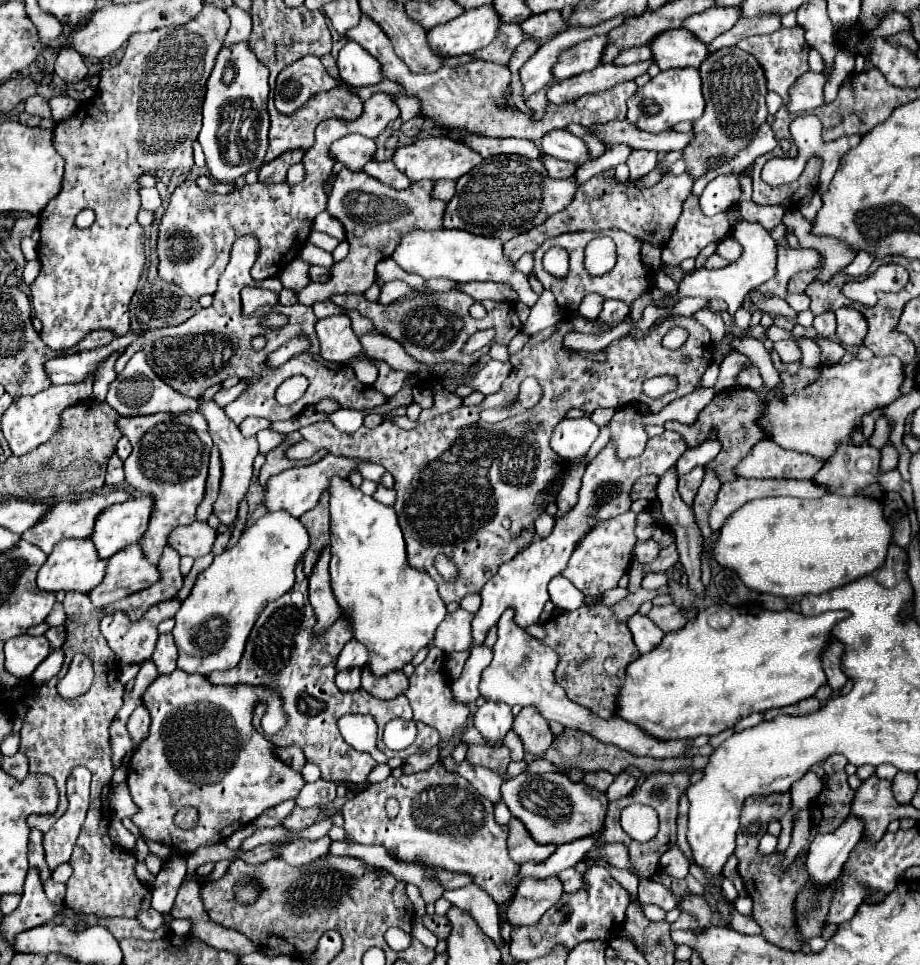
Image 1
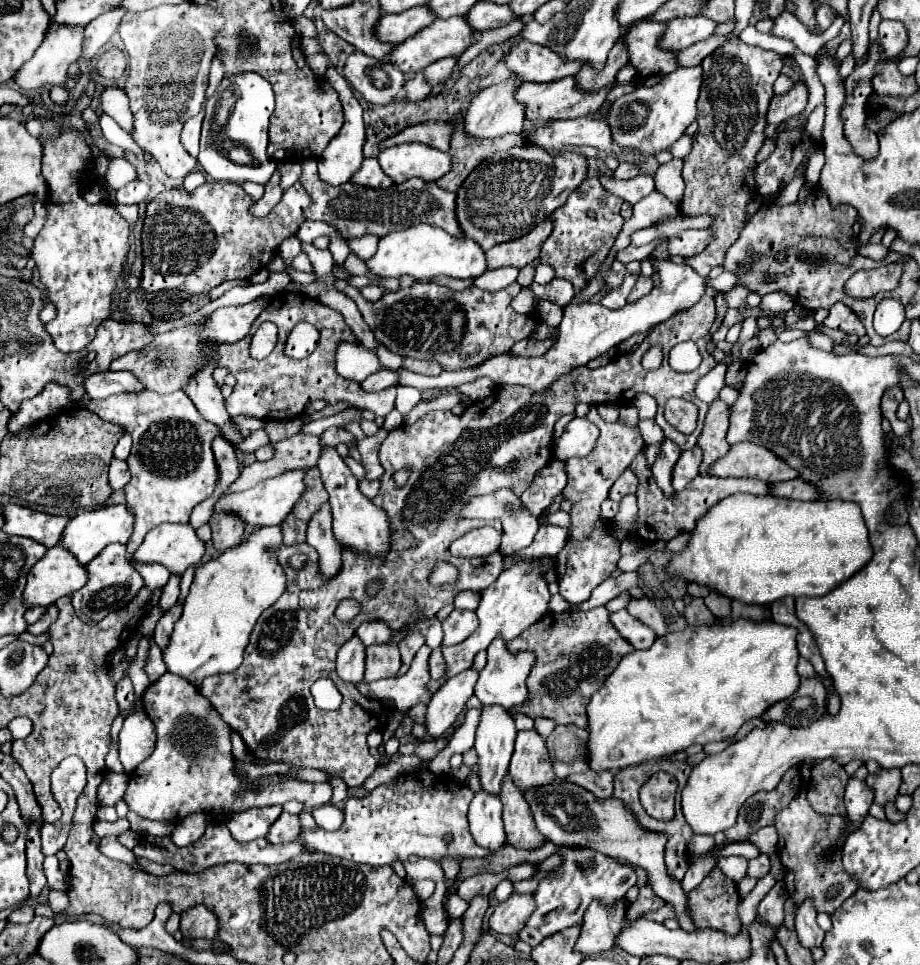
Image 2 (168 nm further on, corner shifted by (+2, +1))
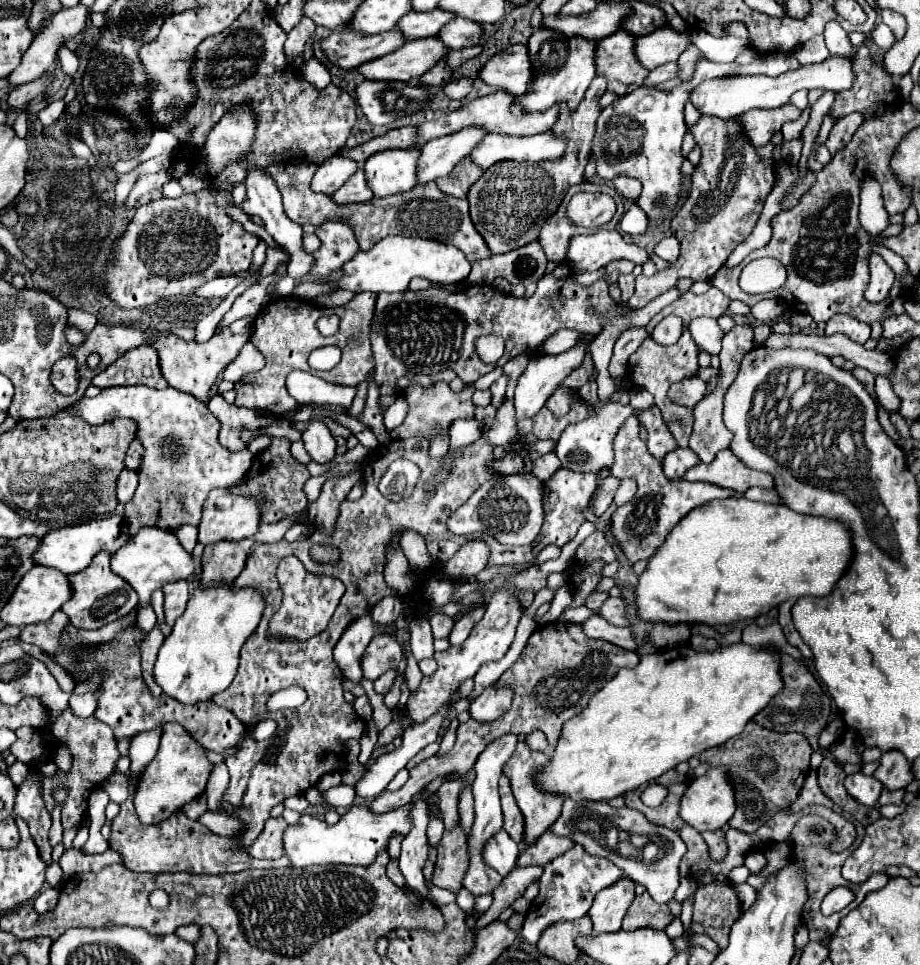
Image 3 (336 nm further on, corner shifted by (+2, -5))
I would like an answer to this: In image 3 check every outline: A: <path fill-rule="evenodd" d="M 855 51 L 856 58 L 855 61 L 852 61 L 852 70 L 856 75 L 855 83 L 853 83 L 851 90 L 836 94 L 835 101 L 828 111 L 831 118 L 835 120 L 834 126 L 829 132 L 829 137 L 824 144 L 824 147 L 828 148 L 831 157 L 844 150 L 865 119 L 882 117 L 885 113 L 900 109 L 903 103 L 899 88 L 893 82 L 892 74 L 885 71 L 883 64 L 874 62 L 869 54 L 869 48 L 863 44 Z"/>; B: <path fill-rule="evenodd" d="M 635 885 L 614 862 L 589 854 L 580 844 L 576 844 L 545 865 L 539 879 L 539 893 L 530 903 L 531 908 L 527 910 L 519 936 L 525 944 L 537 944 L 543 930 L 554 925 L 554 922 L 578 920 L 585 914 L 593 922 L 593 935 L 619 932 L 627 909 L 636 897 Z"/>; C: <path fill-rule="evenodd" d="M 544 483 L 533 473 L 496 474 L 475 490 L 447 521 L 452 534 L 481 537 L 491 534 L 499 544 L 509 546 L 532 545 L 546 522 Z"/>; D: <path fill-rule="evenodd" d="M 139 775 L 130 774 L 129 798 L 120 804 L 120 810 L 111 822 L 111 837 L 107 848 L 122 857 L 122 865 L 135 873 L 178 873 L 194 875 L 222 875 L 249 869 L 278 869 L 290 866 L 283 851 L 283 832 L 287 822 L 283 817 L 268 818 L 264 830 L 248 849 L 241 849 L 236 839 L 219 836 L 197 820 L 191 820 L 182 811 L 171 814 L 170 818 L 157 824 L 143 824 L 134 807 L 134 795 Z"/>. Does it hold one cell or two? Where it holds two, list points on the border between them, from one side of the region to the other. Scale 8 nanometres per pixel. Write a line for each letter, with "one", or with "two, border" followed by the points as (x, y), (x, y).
A: two, border (865, 118), (855, 111), (835, 121)
B: two, border (626, 877), (603, 887), (592, 899), (587, 911), (588, 913)
C: one
D: two, border (248, 849), (247, 852), (256, 858), (276, 859), (283, 855)

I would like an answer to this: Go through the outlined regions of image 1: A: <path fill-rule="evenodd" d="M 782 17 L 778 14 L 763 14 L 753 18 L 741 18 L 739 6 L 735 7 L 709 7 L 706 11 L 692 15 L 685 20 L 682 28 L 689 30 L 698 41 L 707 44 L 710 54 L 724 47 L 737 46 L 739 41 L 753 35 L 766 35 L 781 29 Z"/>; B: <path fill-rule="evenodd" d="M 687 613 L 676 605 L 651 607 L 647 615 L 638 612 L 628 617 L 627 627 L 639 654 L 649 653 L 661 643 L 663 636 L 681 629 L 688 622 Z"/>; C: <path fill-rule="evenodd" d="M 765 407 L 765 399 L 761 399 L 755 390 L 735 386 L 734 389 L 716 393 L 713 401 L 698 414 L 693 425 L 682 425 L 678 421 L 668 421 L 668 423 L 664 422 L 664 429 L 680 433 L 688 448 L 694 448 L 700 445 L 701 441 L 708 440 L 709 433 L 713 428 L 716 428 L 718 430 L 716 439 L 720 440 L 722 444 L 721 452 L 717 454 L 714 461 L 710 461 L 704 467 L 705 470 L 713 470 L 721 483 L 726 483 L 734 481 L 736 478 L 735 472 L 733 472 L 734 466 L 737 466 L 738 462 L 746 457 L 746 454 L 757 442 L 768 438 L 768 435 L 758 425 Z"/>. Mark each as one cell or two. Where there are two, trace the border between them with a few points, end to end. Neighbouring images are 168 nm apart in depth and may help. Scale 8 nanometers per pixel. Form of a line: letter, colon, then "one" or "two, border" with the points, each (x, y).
A: two, border (740, 17), (735, 24), (715, 36), (707, 44)
B: two, border (645, 615), (655, 624), (665, 634)
C: one

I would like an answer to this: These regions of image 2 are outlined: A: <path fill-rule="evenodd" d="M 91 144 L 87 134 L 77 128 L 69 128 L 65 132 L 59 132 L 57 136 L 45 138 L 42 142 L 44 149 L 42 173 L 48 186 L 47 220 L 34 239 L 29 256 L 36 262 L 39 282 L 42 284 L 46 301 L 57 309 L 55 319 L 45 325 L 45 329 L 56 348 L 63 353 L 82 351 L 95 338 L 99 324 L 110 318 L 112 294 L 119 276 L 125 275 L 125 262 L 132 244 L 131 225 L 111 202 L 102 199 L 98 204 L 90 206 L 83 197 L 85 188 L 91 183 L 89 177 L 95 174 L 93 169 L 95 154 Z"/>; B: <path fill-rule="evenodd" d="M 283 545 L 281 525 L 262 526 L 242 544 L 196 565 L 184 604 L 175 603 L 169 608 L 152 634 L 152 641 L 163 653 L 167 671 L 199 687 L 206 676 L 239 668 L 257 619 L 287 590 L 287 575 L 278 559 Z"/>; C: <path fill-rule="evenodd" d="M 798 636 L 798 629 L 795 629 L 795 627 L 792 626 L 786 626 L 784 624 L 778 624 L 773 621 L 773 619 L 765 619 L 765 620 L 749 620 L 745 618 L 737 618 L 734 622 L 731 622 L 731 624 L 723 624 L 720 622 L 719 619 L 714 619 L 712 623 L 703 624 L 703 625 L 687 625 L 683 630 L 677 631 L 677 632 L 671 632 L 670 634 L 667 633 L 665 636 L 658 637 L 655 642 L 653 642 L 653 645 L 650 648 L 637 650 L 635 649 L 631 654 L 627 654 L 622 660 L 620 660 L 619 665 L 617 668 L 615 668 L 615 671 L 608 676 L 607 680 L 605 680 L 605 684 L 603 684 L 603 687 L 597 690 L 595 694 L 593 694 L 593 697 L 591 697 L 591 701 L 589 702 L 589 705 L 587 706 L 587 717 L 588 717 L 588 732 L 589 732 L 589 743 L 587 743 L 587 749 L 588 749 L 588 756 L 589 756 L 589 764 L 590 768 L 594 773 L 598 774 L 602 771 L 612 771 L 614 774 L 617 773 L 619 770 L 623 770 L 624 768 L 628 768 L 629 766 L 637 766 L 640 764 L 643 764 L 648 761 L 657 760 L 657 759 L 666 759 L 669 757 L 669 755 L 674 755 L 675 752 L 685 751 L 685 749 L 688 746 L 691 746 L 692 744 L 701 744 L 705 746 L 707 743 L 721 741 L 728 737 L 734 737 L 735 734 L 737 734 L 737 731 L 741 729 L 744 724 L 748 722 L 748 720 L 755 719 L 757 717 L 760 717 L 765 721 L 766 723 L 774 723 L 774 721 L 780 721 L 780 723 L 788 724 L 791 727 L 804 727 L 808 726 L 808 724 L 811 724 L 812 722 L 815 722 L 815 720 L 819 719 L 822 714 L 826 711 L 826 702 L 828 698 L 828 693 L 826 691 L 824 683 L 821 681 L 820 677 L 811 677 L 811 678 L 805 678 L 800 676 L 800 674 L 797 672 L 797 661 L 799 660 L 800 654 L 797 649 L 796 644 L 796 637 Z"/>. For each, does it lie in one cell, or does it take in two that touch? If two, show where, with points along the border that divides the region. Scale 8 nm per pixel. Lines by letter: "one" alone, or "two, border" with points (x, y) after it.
A: one
B: two, border (182, 605), (181, 613), (173, 624), (167, 647), (162, 651)
C: two, border (802, 678), (798, 688), (790, 696), (773, 703), (759, 716)

